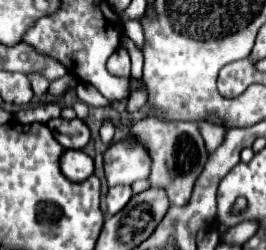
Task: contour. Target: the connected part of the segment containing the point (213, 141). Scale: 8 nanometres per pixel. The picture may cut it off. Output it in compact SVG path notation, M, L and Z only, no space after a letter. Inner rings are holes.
M202 122L200 128L202 128L200 132L202 132L202 136L204 136L206 150L212 154L212 152L218 148L218 144L222 142L222 138L224 138L224 134L226 134L226 128L222 128L222 126L212 126L212 124L208 124L208 122Z

